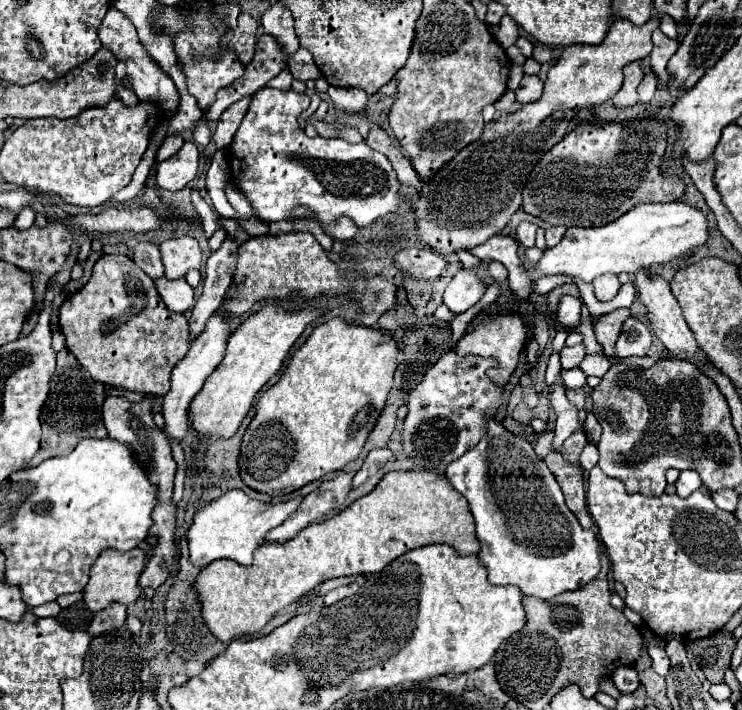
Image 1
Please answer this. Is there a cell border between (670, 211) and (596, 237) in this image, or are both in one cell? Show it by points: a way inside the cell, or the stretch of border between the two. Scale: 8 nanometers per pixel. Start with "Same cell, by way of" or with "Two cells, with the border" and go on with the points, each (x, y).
Same cell, by way of (636, 223)

